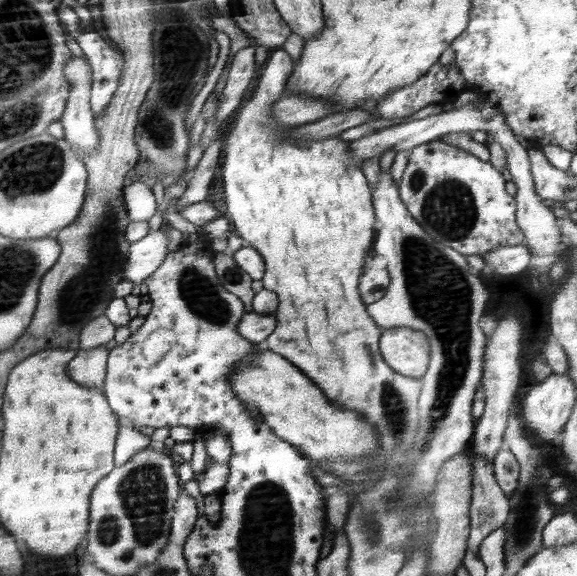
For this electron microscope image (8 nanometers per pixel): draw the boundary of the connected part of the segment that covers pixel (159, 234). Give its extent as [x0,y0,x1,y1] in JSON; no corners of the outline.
[125,226,168,284]

